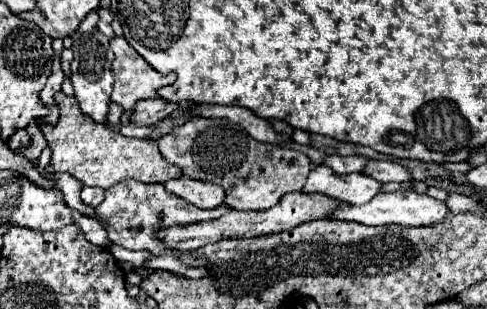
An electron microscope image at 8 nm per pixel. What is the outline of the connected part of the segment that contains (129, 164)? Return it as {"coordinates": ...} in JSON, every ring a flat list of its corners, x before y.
{"coordinates":[[63,95,57,99,59,99,57,101,59,123,55,127,51,125,41,127,49,141,49,147,53,149,51,157,53,173,65,171,71,173,75,179,79,179,83,185,95,185,101,189,109,189,111,185,123,179,135,179,141,183,165,183,169,179,181,177,181,169,169,165,159,153,159,147,153,145,153,141,125,137,113,129,107,129,101,123,91,121,81,113,75,97]]}

